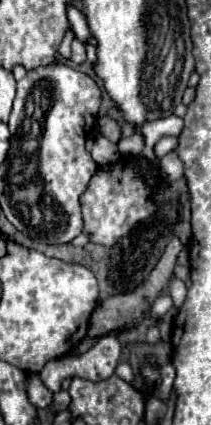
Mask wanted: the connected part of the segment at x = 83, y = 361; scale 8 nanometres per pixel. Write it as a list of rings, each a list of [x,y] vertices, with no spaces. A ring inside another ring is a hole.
[[[105,336],[101,338],[89,352],[81,356],[63,356],[61,360],[51,360],[45,364],[45,368],[39,372],[43,384],[51,392],[61,390],[63,378],[85,378],[85,380],[105,380],[115,372],[115,366],[119,362],[121,344],[117,336]]]

